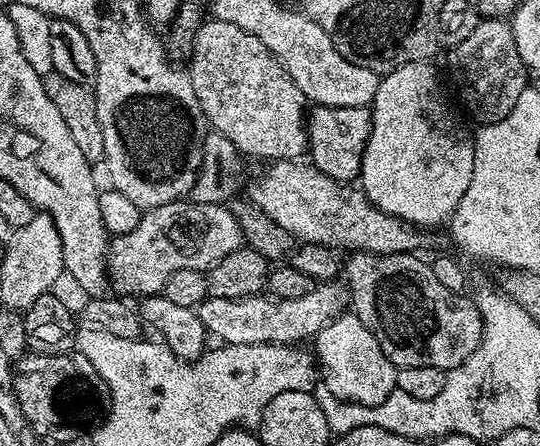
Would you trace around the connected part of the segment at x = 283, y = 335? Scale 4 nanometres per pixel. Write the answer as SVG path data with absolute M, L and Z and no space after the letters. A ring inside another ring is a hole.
M339 281L319 283L312 291L298 298L278 298L268 294L250 297L209 297L196 308L205 329L218 336L225 345L282 343L298 344L306 338L314 338L324 324L331 322L347 309L349 295L345 285Z

